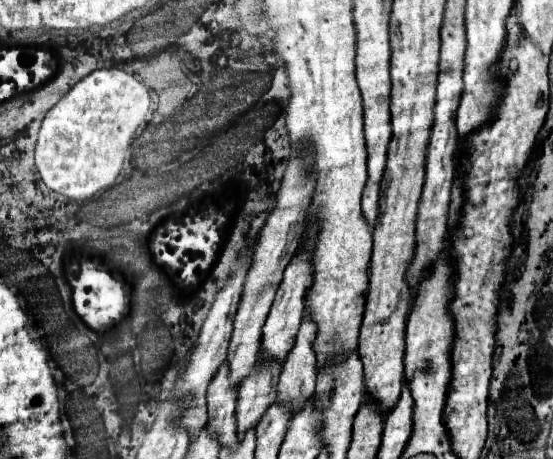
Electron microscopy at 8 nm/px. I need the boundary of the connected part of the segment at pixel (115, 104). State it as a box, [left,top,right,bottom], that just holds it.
[35,68,149,200]

